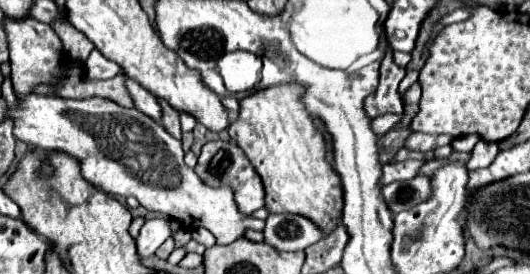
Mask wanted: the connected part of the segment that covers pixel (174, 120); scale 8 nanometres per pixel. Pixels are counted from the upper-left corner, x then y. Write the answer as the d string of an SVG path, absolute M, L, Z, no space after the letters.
M158 99L158 103L162 105L162 125L164 125L164 129L172 135L172 137L176 137L176 139L180 139L182 137L182 133L180 133L180 113L176 111L176 109L172 109L166 101L162 101L162 99Z

